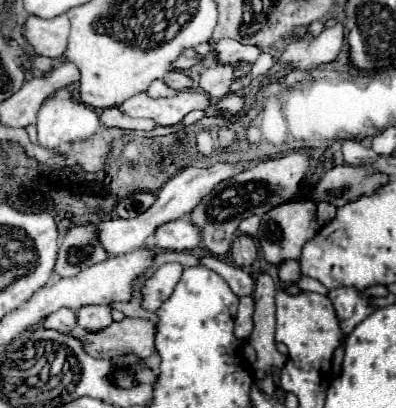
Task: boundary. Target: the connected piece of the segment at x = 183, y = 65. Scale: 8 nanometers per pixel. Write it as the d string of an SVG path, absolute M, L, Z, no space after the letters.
M180 55L180 57L172 63L172 69L174 69L174 71L188 71L188 69L192 69L192 67L200 65L202 61L204 61L202 57L200 57L200 59L188 59L188 57Z

